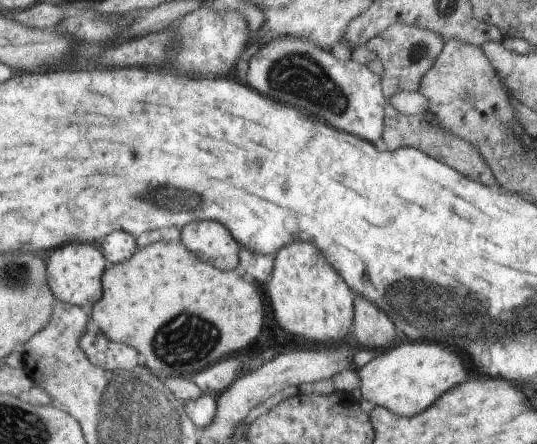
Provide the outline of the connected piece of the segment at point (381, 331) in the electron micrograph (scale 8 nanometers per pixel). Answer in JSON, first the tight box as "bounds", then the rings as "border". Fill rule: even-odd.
{"bounds":[354,294,400,350],"border":[[[356,294],[356,322],[354,322],[354,336],[362,346],[368,346],[368,350],[390,350],[398,346],[400,342],[394,342],[398,338],[394,318],[388,312],[384,312],[378,304],[372,300]]]}

